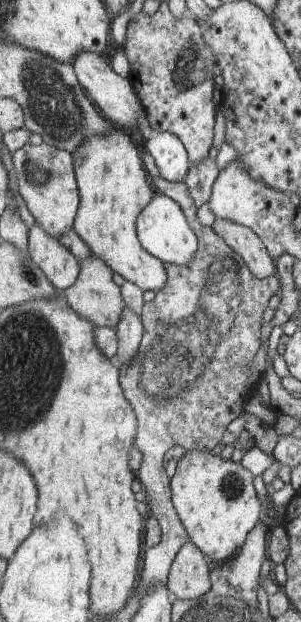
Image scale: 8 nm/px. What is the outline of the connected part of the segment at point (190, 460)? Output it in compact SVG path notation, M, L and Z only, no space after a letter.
M211 450L188 451L179 461L177 473L172 479L172 500L187 530L189 542L199 547L213 565L237 556L248 535L262 521L261 512L266 503L259 499L253 478L253 473L247 471L241 463L233 461L232 457L223 459L220 454L211 453Z

